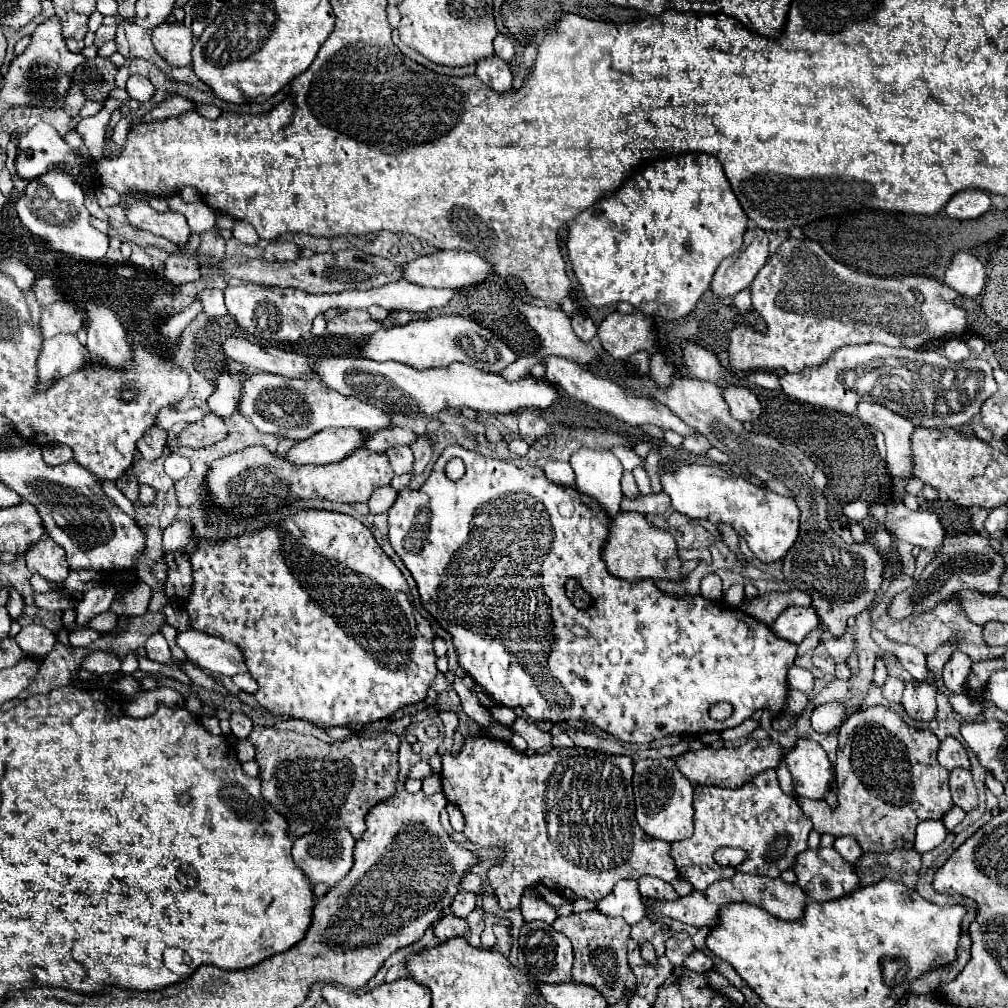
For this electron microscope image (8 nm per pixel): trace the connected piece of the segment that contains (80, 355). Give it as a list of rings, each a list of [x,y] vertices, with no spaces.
[[[61,335],[51,337],[41,343],[41,353],[37,359],[37,393],[47,391],[55,381],[89,365],[87,349],[77,341],[77,337]]]

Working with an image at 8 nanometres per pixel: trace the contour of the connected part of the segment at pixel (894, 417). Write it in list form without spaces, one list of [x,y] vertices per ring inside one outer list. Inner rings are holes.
[[[864,401],[857,405],[857,415],[863,423],[883,432],[887,449],[886,460],[893,477],[897,477],[897,499],[903,499],[905,489],[901,485],[901,477],[913,477],[909,459],[909,439],[915,425],[883,405]]]

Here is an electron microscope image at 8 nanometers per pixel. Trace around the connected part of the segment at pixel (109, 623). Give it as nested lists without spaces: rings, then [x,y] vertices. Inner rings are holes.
[[[105,611],[105,613],[97,615],[97,617],[93,617],[87,625],[89,625],[91,629],[99,631],[99,633],[109,633],[109,631],[113,631],[113,629],[115,629],[117,619],[119,619],[119,617],[117,617],[113,611]]]

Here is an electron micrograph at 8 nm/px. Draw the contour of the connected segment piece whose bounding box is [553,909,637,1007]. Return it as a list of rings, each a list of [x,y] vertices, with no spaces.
[[[597,909],[585,913],[571,913],[567,917],[557,917],[553,921],[553,929],[569,937],[573,945],[573,981],[595,987],[611,1007],[623,1003],[627,997],[635,995],[637,979],[633,969],[627,963],[627,941],[631,927],[623,921],[623,917],[609,917],[599,913]]]

